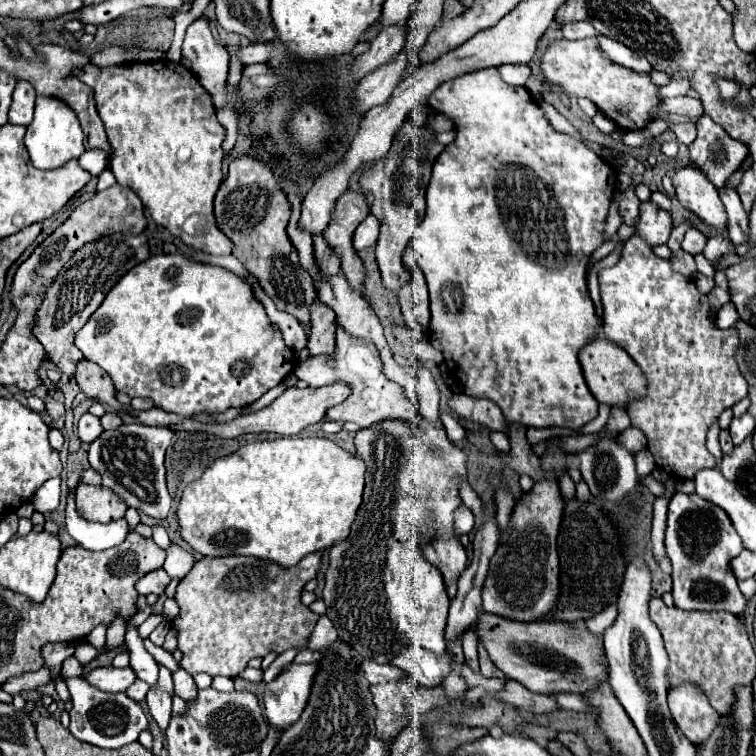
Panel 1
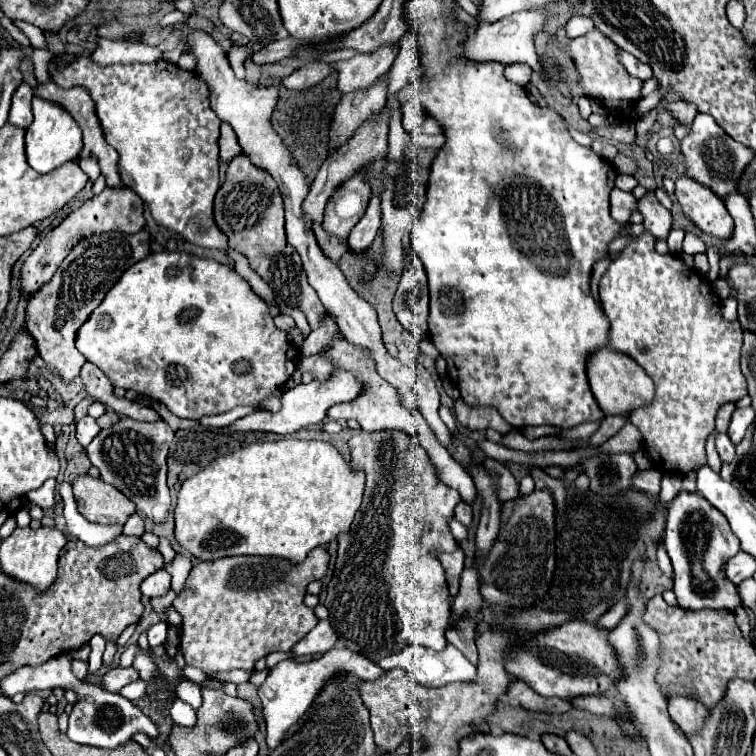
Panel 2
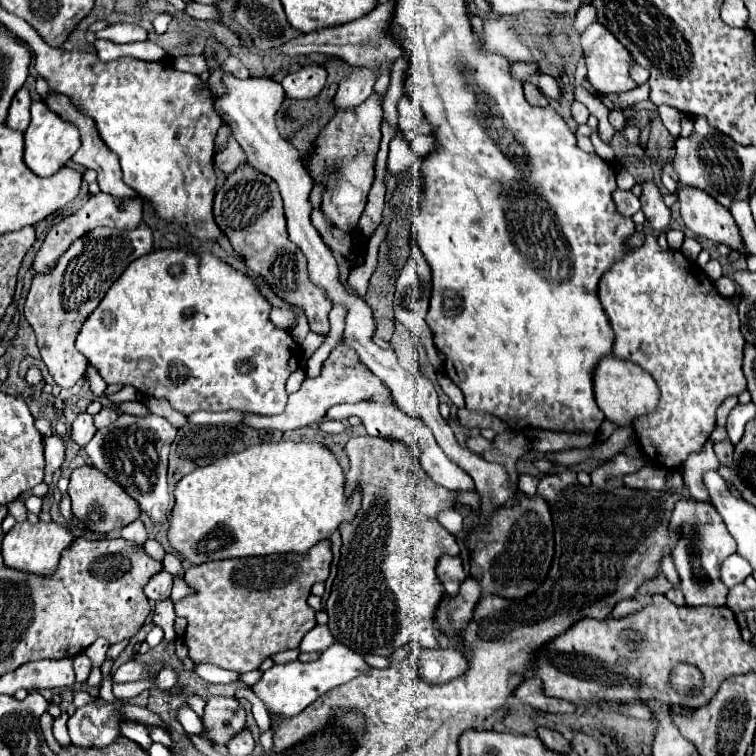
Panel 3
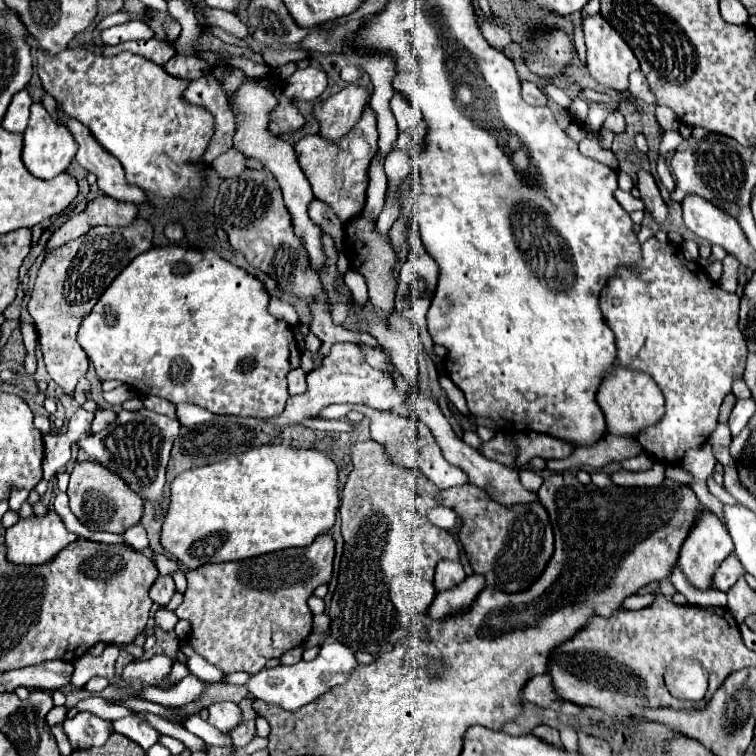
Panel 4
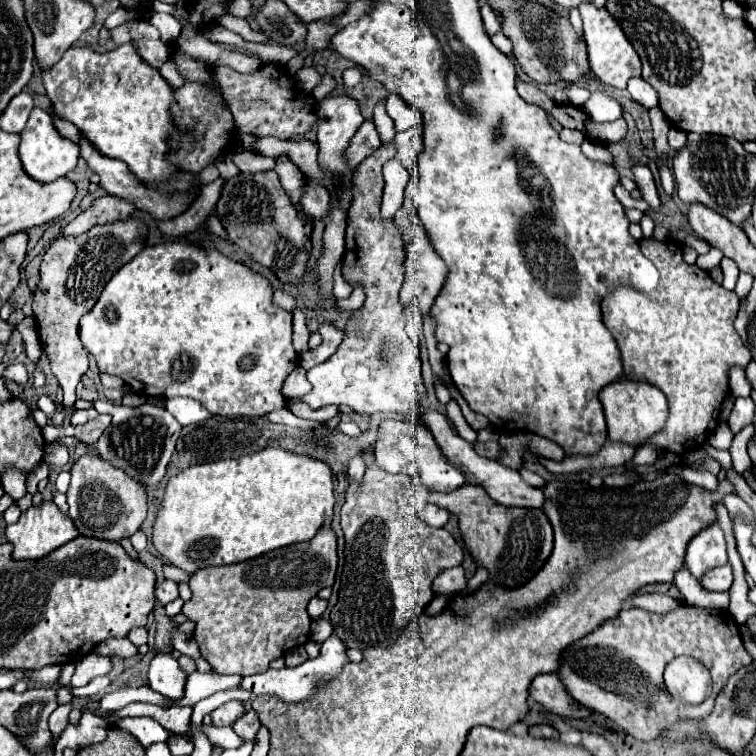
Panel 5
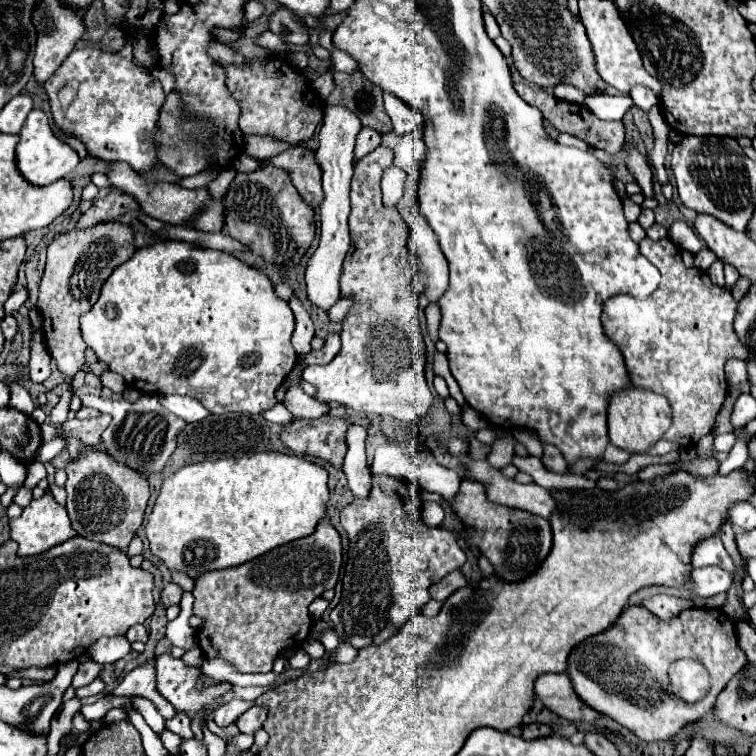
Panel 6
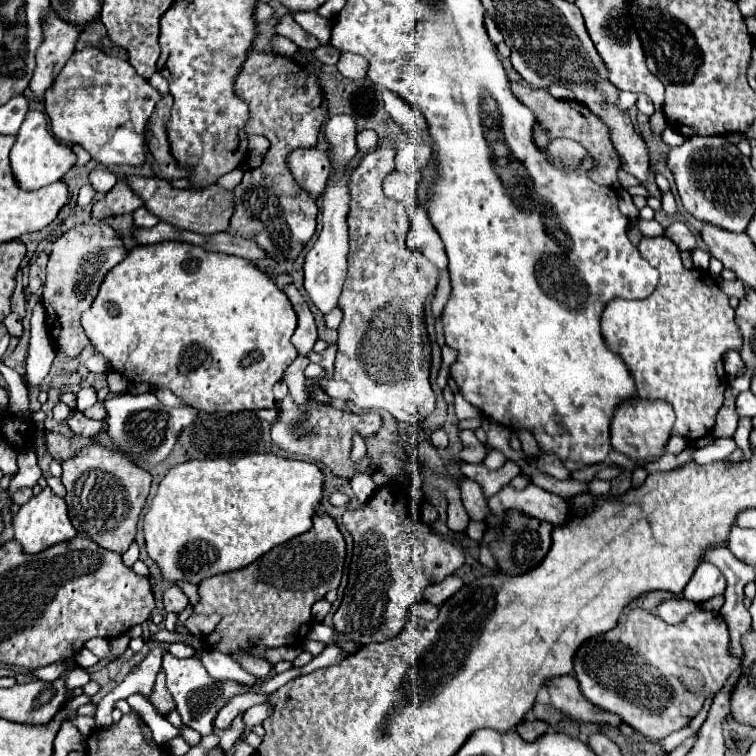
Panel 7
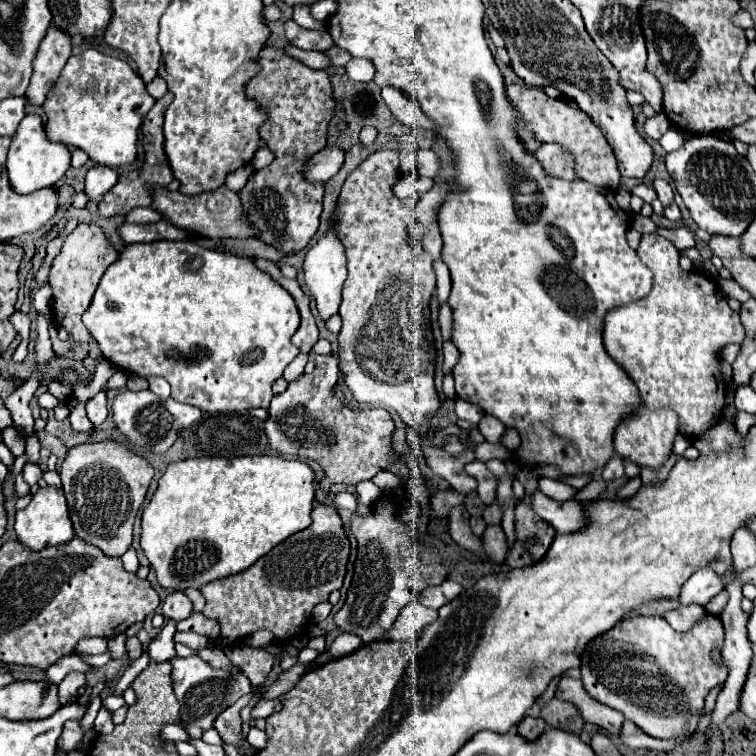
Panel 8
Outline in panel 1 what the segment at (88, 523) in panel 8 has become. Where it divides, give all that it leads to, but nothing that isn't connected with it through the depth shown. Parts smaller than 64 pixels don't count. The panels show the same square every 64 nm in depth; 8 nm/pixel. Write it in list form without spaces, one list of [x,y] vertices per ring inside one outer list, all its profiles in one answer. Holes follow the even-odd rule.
[[[86,486],[76,488],[76,512],[90,522],[112,522],[124,516],[126,504],[120,502],[112,490],[104,486]]]

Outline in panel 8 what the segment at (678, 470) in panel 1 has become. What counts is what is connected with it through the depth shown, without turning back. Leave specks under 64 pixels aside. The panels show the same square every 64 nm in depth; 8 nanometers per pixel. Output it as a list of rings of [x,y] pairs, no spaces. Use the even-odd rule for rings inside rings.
[[[644,234],[638,246],[638,256],[643,264],[654,272],[652,292],[624,306],[616,306],[606,314],[604,320],[604,346],[608,354],[626,370],[640,390],[642,402],[648,408],[668,406],[678,414],[678,430],[688,438],[698,438],[722,418],[726,380],[720,372],[720,350],[728,344],[742,344],[744,328],[738,312],[728,306],[726,296],[720,288],[700,270],[684,272],[678,264],[678,248],[658,234]]]

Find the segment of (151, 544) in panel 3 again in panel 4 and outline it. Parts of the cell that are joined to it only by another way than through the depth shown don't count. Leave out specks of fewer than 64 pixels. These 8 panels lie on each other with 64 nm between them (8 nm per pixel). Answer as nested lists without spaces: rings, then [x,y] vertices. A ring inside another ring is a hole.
[[[152,550],[152,554],[154,554],[154,562],[156,562],[160,574],[172,574],[174,570],[178,570],[178,562],[174,562],[174,560],[170,560],[164,554],[158,554],[154,550]]]

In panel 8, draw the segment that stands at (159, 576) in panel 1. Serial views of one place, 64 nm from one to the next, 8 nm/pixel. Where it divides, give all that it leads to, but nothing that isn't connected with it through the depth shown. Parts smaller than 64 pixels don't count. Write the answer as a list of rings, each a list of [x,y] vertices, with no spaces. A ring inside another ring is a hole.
[[[170,592],[162,604],[162,614],[164,618],[174,618],[180,622],[192,614],[192,602],[184,592]]]

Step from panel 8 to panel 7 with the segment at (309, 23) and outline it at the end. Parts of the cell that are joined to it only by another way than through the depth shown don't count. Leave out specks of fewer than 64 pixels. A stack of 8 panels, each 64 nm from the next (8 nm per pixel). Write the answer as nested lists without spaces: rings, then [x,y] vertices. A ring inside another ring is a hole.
[[[298,12],[294,19],[306,32],[314,35],[320,44],[330,44],[332,21],[319,16],[316,12]]]

